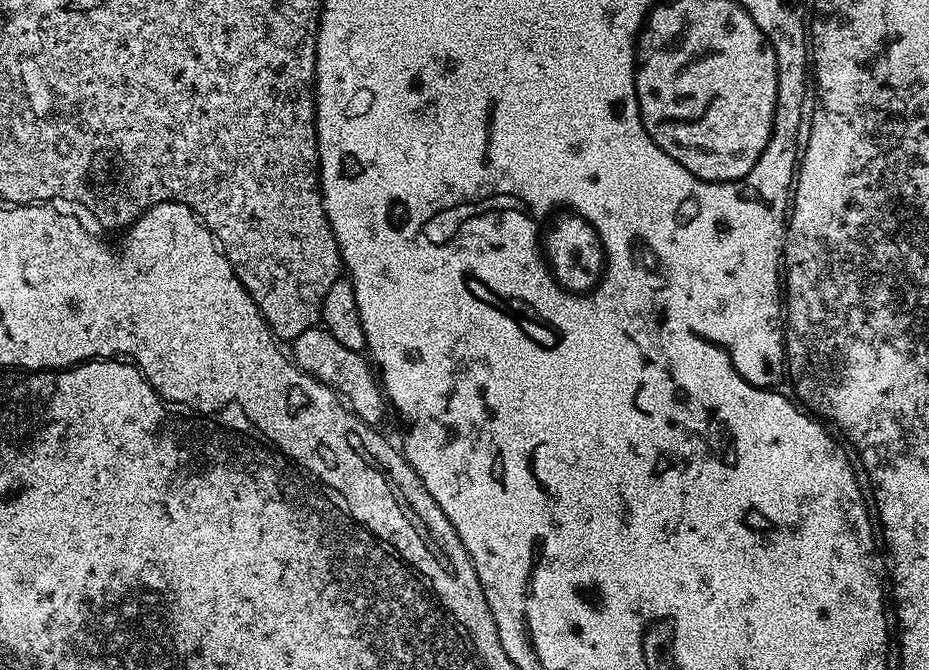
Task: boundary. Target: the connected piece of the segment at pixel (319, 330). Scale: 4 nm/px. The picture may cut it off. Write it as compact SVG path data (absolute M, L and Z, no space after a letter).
M322 326L302 330L302 334L290 341L290 348L291 359L300 369L333 388L337 396L362 422L380 426L384 420L384 412L386 413L386 401L377 373L367 355L346 350L346 346L340 345L334 339L334 334L330 334Z

